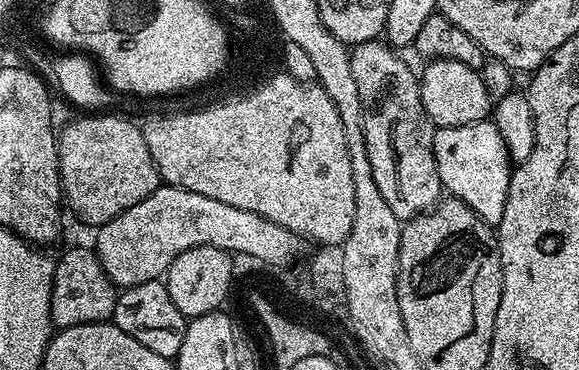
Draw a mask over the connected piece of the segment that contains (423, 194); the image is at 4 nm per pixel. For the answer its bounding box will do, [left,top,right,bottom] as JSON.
[349,39,443,223]

